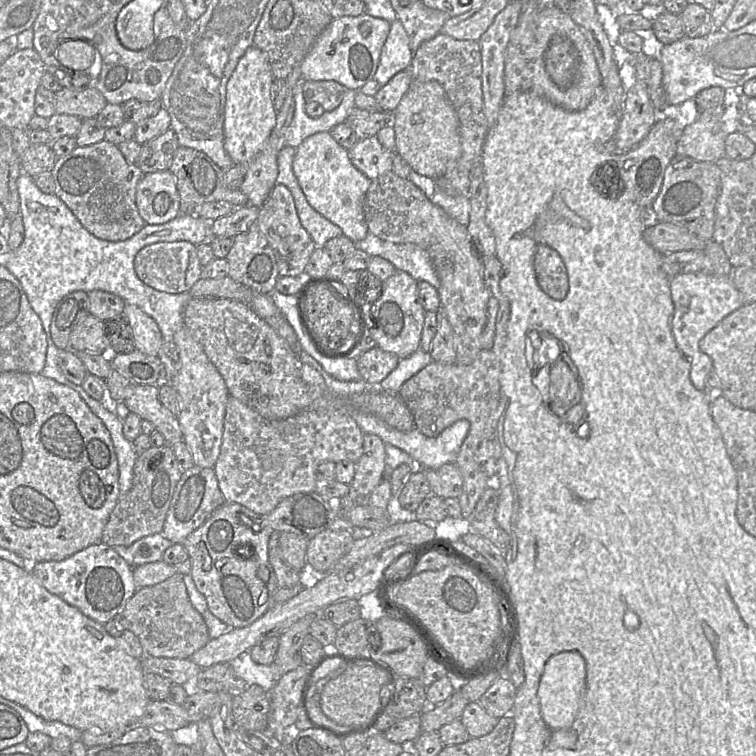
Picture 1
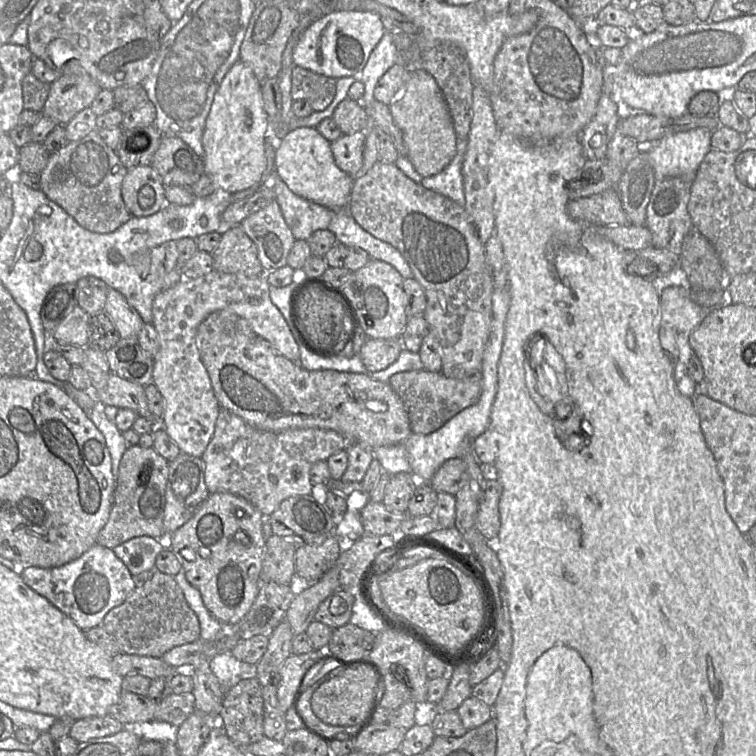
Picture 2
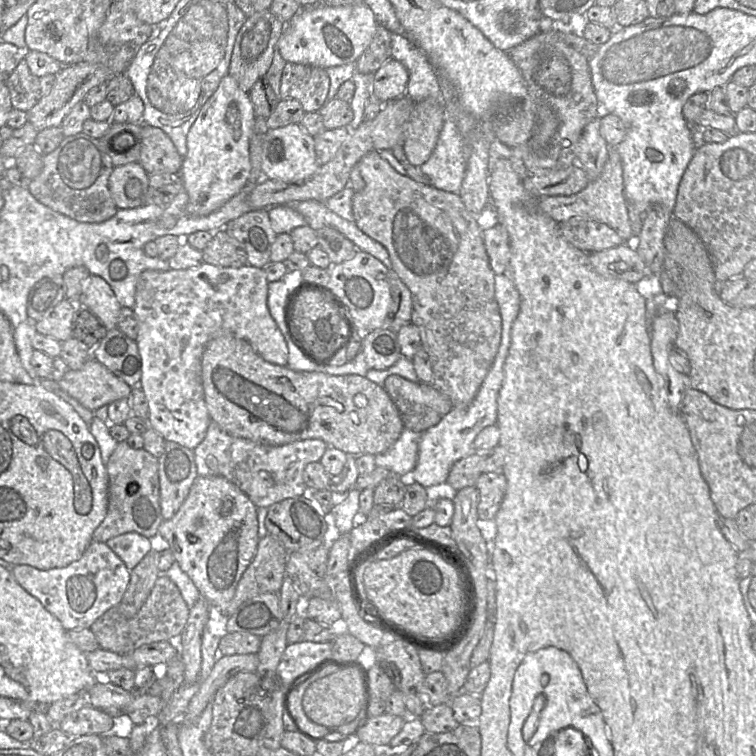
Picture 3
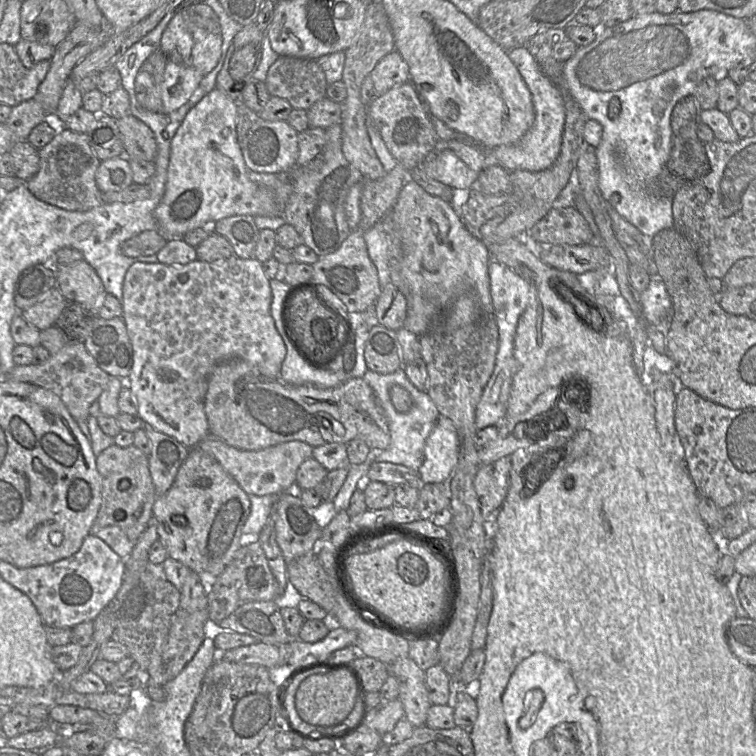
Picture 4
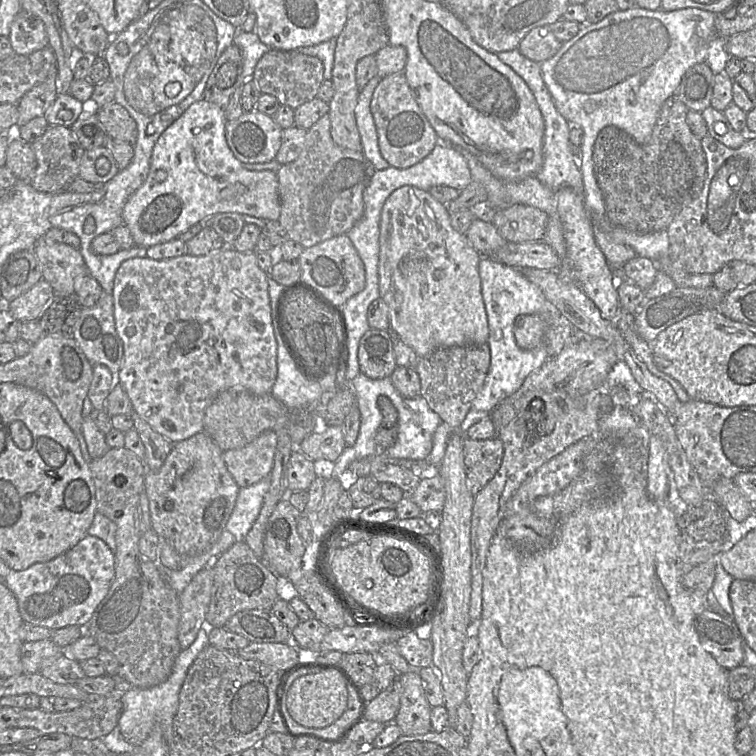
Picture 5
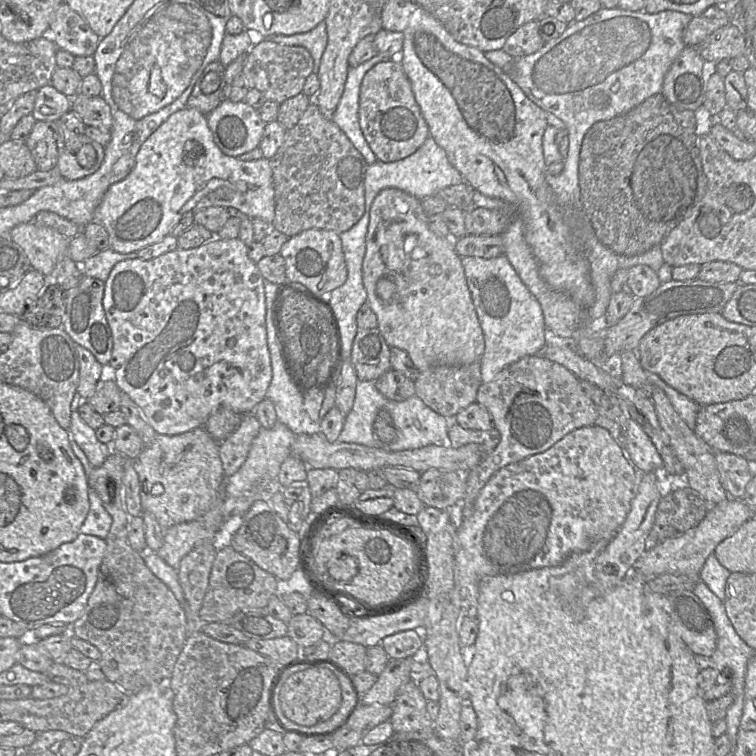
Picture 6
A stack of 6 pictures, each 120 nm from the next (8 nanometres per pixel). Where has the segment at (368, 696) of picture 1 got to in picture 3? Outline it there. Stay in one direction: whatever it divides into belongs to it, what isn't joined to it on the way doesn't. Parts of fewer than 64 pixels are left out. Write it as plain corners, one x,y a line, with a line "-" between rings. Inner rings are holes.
355,667
337,670
313,682
305,691
302,706
306,716
319,725
333,729
331,733
350,731
363,713
363,682

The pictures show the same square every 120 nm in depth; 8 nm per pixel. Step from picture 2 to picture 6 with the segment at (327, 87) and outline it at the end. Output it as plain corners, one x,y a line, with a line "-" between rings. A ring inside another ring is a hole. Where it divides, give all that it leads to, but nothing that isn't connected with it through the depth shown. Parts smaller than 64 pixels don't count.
263,40
253,47
246,55
242,75
250,89
259,90
267,100
278,104
283,103
303,92
306,79
312,74
314,61
310,52
301,46
285,46

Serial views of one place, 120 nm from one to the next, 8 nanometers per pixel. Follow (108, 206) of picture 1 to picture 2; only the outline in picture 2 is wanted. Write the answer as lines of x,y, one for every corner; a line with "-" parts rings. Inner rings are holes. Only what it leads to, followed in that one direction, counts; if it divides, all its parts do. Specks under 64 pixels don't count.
95,130
79,140
68,141
64,147
49,155
48,163
40,174
40,190
85,229
110,233
132,217
121,193
127,171
115,151

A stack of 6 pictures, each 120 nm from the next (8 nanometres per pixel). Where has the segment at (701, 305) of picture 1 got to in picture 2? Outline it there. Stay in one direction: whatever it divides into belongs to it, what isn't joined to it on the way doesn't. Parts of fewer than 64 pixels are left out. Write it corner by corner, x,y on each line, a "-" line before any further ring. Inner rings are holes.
669,286
662,291
660,296
660,343
673,363
674,379
678,390
687,397
693,397
696,388
696,382
687,373
688,362
695,355
689,344
689,336
711,310
691,300
690,288

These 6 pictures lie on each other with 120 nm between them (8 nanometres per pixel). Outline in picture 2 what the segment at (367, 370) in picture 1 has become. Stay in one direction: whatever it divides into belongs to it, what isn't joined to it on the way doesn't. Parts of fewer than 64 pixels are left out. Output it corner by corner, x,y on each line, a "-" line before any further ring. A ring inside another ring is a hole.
369,338
362,346
359,357
369,373
378,372
394,363
402,349
400,338

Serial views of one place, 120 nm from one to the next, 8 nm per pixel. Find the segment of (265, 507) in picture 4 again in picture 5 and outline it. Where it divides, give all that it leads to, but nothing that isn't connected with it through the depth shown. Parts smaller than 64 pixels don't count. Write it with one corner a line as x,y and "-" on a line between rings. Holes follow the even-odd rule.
270,476
251,486
240,488
235,508
226,524
236,542
244,542
257,520
270,489

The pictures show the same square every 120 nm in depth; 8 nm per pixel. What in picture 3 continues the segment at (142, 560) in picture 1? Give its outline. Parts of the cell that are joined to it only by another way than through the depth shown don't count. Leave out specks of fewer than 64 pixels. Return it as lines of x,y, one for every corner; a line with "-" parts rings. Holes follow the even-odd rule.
128,532
110,538
106,544
131,571
152,550
152,539

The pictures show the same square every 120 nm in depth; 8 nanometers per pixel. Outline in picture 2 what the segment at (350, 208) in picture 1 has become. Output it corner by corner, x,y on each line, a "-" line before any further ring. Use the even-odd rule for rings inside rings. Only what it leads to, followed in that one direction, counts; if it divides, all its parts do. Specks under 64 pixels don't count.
301,127
287,133
276,150
275,167
279,177
298,196
333,212
349,207
354,178
335,164
330,142
316,128

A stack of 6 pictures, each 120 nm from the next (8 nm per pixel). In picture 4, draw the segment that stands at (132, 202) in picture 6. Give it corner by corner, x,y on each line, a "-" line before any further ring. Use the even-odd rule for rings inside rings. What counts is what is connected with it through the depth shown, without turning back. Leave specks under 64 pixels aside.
213,89
210,93
204,96
194,107
192,107
186,114
183,122
177,129
175,135
170,141
170,157
168,165
168,175
165,188
165,194
162,201
159,203
154,211
154,216
157,221
158,231
164,235
167,240
181,238
185,233
203,227
206,222
216,222
220,219
235,216
235,215
251,215
255,216
281,216
281,204
278,202
274,194
265,186
252,181
248,174
248,167
245,164
244,157
237,137
236,130
236,117
237,117
237,103
230,98
227,94
219,89

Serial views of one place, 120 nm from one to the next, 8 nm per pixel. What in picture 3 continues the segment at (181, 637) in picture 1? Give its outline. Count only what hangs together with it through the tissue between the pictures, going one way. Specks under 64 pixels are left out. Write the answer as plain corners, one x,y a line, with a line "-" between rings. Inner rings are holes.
160,574
135,616
126,618
113,606
96,619
90,629
100,649
118,654
131,654
145,644
176,641
185,628
189,609
175,583
165,574

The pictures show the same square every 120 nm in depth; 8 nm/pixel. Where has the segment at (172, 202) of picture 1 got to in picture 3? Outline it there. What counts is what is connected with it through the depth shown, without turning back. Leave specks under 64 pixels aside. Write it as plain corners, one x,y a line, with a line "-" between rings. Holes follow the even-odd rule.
138,162
116,166
109,177
109,190
118,209
142,206
149,187
149,174

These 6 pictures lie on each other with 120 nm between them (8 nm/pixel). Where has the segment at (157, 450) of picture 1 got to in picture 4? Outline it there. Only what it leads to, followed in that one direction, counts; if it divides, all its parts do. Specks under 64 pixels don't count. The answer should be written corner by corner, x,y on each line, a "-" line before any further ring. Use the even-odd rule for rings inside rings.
115,444
96,457
96,467
102,479
102,503
91,533
107,526
120,528
136,543
153,518
157,493
149,469
148,456
134,445
120,447

